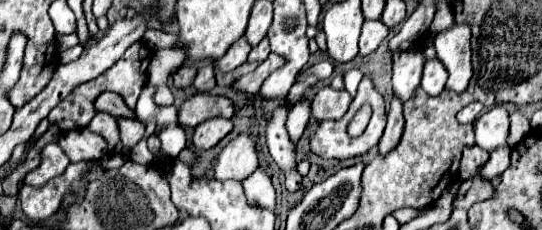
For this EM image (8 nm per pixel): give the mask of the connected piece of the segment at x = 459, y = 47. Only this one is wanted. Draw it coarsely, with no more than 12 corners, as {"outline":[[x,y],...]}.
{"outline":[[453,23],[435,37],[447,89],[471,79],[471,27]]}

